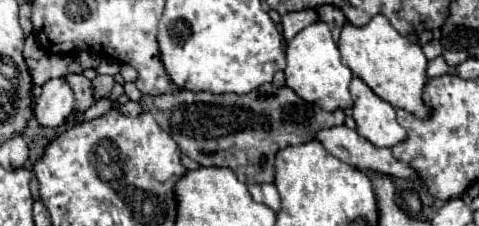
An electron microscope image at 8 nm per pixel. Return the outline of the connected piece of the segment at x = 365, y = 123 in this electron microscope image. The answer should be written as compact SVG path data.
M352 78L350 94L354 100L352 118L360 136L368 138L374 146L386 148L406 140L406 130L396 122L396 110L386 100L378 98L362 78Z

